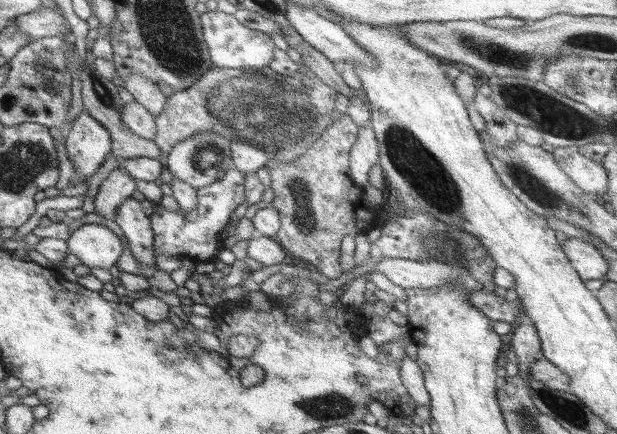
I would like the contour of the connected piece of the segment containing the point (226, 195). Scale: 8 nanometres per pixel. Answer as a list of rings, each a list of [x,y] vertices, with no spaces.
[[[231,164],[231,168],[223,174],[221,180],[207,184],[205,188],[197,188],[197,204],[193,210],[177,210],[177,212],[169,212],[163,210],[159,204],[153,210],[153,214],[149,214],[151,220],[151,230],[153,230],[153,252],[155,254],[167,254],[173,258],[187,258],[189,262],[197,264],[207,264],[207,262],[215,262],[219,250],[223,248],[223,240],[221,240],[221,232],[223,226],[231,220],[231,212],[235,212],[235,208],[245,202],[245,186],[243,186],[245,178],[241,172],[235,170],[235,166]]]

